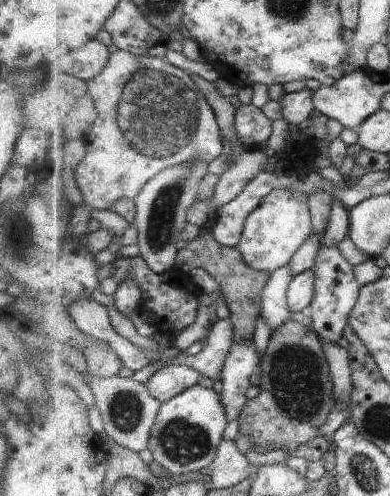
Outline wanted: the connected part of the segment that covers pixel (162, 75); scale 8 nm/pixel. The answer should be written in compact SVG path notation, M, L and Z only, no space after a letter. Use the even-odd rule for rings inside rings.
M117 50L110 55L104 71L80 88L92 97L96 109L78 126L85 141L86 157L75 170L77 204L69 221L74 237L88 235L92 211L112 210L114 204L122 199L136 199L142 189L162 171L180 167L184 163L192 165L196 161L206 161L209 165L216 157L225 154L216 113L197 87L195 77L163 59L138 57Z

